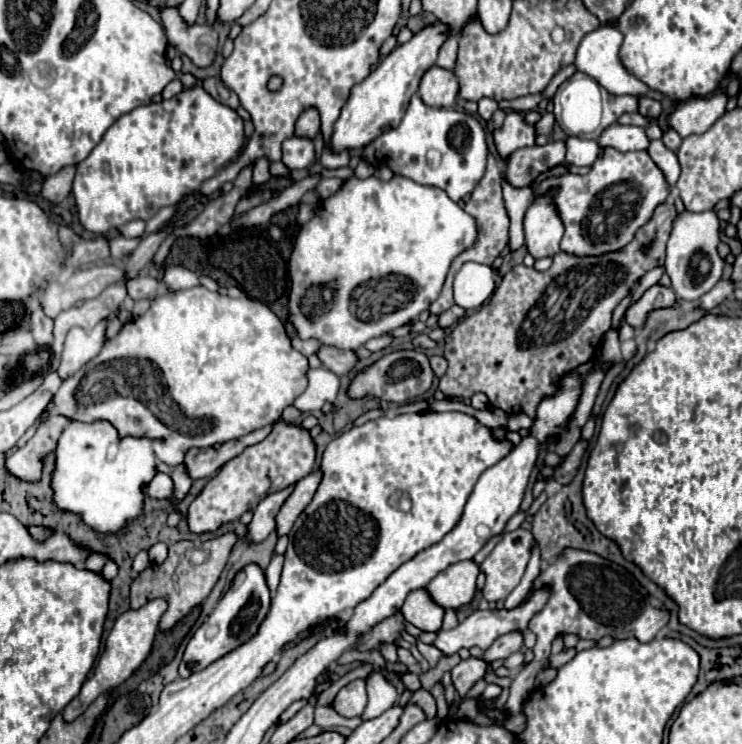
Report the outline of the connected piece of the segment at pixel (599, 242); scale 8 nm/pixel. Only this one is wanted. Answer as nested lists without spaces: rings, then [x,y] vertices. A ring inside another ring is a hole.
[[[604,147],[602,151],[604,151],[604,155],[600,155],[592,163],[588,173],[584,173],[584,175],[564,173],[558,177],[548,177],[534,189],[536,197],[552,195],[552,205],[564,223],[564,239],[560,245],[560,251],[564,251],[568,255],[600,257],[600,255],[624,249],[634,239],[636,231],[650,221],[654,209],[660,203],[664,203],[668,197],[668,183],[666,183],[662,171],[658,171],[658,167],[654,165],[654,161],[650,159],[650,155],[646,151],[622,153],[614,147]]]

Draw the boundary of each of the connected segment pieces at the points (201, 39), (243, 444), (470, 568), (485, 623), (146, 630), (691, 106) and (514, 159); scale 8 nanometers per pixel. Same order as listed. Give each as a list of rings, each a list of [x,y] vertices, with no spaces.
[[[166,7],[162,11],[162,23],[168,35],[168,41],[184,55],[192,59],[196,67],[210,67],[216,57],[218,47],[218,33],[210,25],[194,25],[186,27],[182,23],[182,17],[178,15],[178,9]]]
[[[274,423],[272,425],[266,425],[258,431],[252,431],[236,441],[228,441],[224,443],[220,449],[214,449],[214,447],[206,447],[206,449],[190,449],[186,453],[186,469],[190,473],[192,479],[200,479],[200,477],[210,477],[212,473],[216,473],[224,463],[228,463],[230,459],[238,457],[246,447],[250,445],[256,445],[260,443],[270,431],[272,431]]]
[[[458,561],[440,571],[426,589],[430,591],[432,599],[444,609],[458,609],[460,605],[470,603],[470,599],[474,597],[478,573],[480,565],[476,561]]]
[[[544,587],[544,589],[534,591],[528,603],[518,605],[518,607],[516,607],[516,609],[512,609],[512,611],[506,611],[506,609],[474,611],[474,613],[472,613],[470,617],[466,617],[458,627],[454,627],[454,629],[450,629],[450,631],[440,629],[432,645],[434,645],[434,647],[436,647],[444,657],[450,657],[450,655],[458,653],[462,647],[470,649],[470,647],[474,647],[474,645],[476,645],[476,647],[480,647],[480,649],[486,649],[486,647],[490,647],[490,643],[494,643],[494,639],[498,639],[500,635],[506,635],[506,633],[510,633],[510,631],[526,629],[526,627],[528,627],[530,617],[532,617],[534,613],[538,613],[538,611],[544,607],[544,603],[546,603],[548,595],[550,595],[550,591],[548,591],[548,587]]]
[[[160,597],[160,599],[152,599],[150,603],[142,605],[140,609],[128,609],[126,613],[122,613],[116,619],[116,623],[114,623],[114,627],[106,639],[106,647],[98,659],[96,669],[94,669],[94,675],[84,681],[80,693],[64,707],[64,719],[66,721],[74,721],[78,715],[82,715],[86,711],[86,707],[98,695],[102,695],[108,689],[114,689],[120,683],[124,683],[144,663],[144,659],[148,657],[148,653],[152,649],[152,643],[154,643],[154,637],[158,631],[158,623],[160,623],[160,617],[164,615],[166,607],[168,607],[168,601]]]
[[[718,93],[712,99],[690,99],[670,113],[670,127],[676,129],[680,137],[704,133],[714,125],[716,119],[724,115],[726,103],[726,93]]]
[[[550,141],[544,147],[526,147],[526,149],[518,149],[510,155],[508,165],[506,165],[506,179],[512,187],[528,187],[530,183],[534,183],[534,179],[546,171],[548,167],[554,167],[558,163],[564,161],[564,153],[566,153],[566,141]]]

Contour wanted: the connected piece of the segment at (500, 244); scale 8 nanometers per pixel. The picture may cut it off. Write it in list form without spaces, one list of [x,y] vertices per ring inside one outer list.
[[[488,155],[488,167],[486,167],[486,173],[482,177],[482,181],[476,185],[474,193],[470,195],[470,199],[466,201],[466,213],[470,213],[472,217],[476,217],[476,223],[478,223],[478,243],[464,251],[462,255],[458,255],[448,271],[448,277],[446,277],[446,283],[444,283],[444,289],[438,297],[438,301],[430,307],[430,313],[432,315],[440,315],[444,313],[446,309],[450,309],[454,305],[454,299],[452,299],[452,281],[454,281],[454,275],[460,271],[460,267],[468,261],[474,261],[474,263],[482,263],[482,265],[490,265],[494,263],[494,259],[500,255],[500,251],[508,245],[508,227],[510,227],[510,219],[508,219],[508,213],[504,209],[504,201],[502,201],[502,187],[500,187],[500,164],[494,155]]]

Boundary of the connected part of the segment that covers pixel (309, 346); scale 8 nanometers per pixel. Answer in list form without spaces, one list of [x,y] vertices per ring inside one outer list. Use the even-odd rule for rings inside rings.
[[[294,337],[292,339],[292,345],[298,349],[298,351],[302,351],[302,355],[306,355],[306,357],[310,357],[310,355],[314,355],[314,353],[318,353],[318,349],[322,347],[322,343],[318,341],[318,339],[300,339],[300,337]]]

